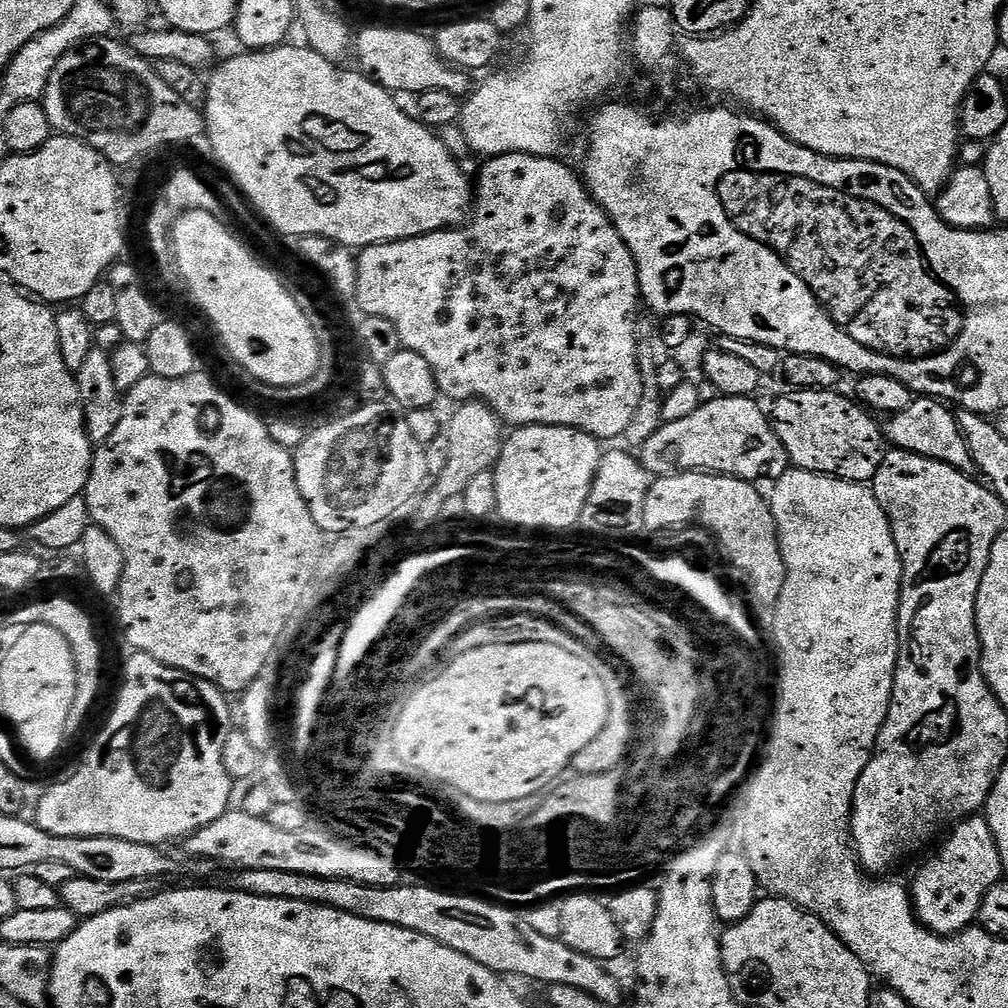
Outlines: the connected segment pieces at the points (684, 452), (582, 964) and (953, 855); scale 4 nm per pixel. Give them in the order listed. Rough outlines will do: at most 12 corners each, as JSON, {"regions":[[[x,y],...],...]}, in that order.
{"regions":[[[722,396],[638,448],[659,478],[759,481],[790,461],[767,411]],[[242,868],[231,887],[414,930],[501,977],[578,986],[605,1006],[597,957],[519,911],[424,882],[389,888]],[[983,815],[959,821],[910,884],[916,919],[953,936],[1006,872]]]}

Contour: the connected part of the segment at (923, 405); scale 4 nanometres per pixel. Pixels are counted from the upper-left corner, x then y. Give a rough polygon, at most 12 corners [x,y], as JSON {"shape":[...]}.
{"shape":[[922,396],[891,413],[893,449],[973,471],[956,412]]}

